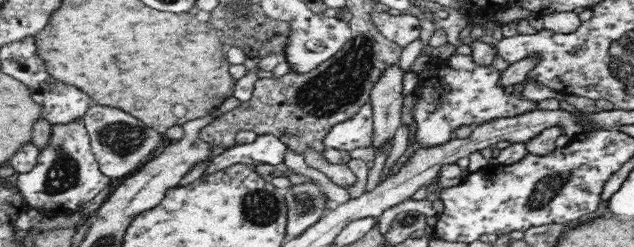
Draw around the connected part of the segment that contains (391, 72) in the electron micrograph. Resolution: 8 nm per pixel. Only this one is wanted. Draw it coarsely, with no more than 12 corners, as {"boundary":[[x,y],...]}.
{"boundary":[[398,64],[381,72],[370,94],[374,148],[401,126],[403,77]]}

